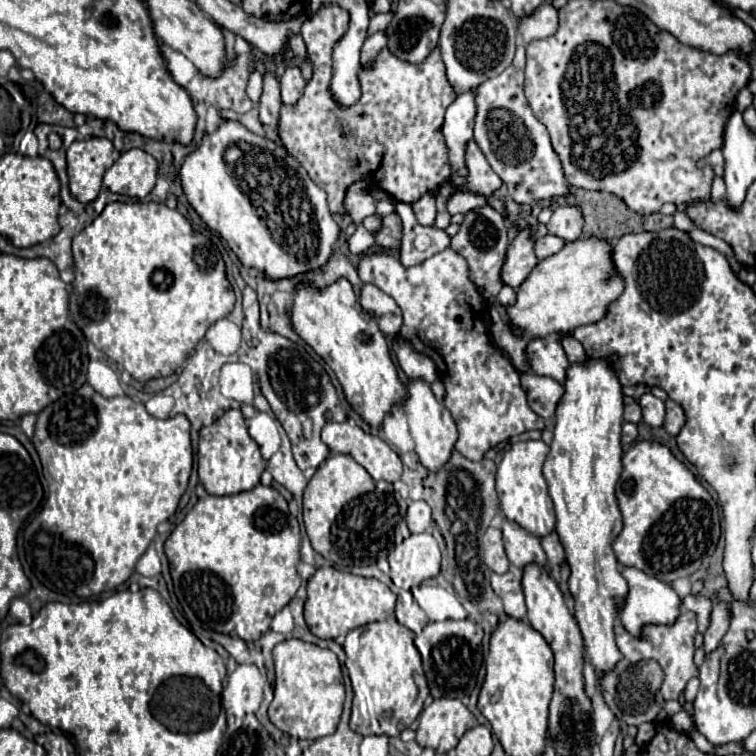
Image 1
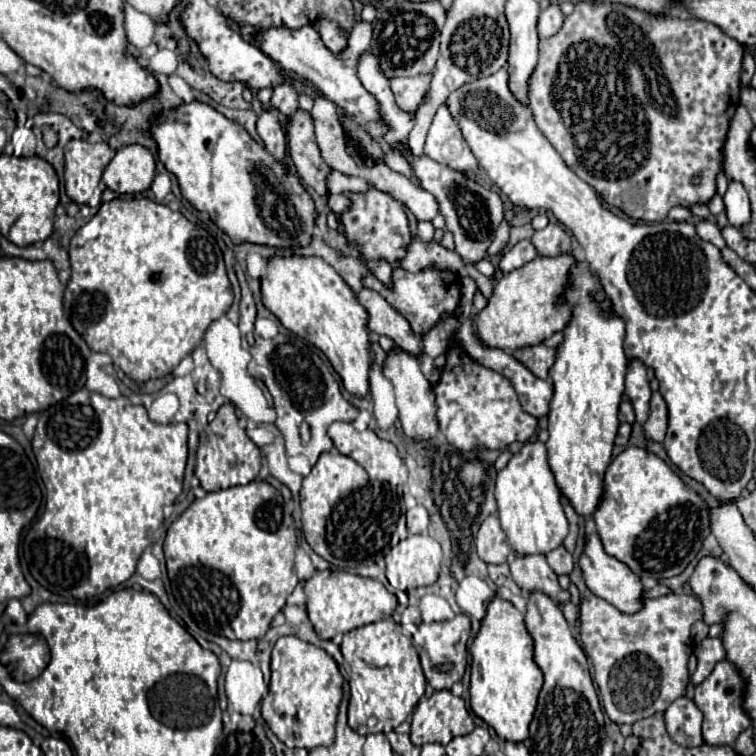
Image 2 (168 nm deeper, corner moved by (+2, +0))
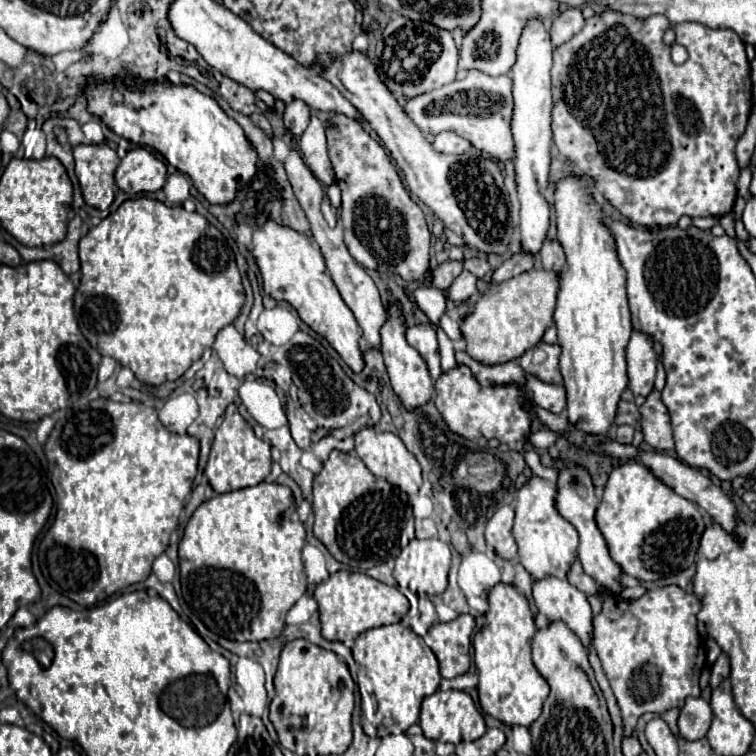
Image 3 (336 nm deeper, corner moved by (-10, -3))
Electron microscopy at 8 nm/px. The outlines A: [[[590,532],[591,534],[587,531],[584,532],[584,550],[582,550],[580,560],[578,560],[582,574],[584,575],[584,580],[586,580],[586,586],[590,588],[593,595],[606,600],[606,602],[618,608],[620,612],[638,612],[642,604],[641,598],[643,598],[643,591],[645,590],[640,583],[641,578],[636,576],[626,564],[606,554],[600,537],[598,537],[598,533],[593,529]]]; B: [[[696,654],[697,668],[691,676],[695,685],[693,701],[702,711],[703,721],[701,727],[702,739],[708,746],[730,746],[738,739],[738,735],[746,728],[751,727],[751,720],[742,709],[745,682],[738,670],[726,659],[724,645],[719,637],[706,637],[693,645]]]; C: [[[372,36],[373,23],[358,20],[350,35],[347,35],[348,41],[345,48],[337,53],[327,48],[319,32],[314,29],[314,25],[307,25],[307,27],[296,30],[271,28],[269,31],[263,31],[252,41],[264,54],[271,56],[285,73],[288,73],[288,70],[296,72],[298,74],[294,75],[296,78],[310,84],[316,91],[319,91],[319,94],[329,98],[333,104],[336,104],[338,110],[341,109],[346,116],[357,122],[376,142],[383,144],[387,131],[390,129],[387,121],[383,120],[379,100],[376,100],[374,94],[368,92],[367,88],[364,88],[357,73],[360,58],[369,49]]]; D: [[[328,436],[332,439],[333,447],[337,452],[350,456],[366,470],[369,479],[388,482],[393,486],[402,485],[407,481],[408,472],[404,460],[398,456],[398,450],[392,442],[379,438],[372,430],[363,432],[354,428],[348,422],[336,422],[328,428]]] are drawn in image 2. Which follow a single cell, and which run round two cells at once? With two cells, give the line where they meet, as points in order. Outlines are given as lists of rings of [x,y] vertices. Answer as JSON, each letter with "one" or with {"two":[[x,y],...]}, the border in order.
{"A":"one","B":{"two":[[724,660],[722,659],[702,681],[695,685]]},"C":"one","D":"one"}

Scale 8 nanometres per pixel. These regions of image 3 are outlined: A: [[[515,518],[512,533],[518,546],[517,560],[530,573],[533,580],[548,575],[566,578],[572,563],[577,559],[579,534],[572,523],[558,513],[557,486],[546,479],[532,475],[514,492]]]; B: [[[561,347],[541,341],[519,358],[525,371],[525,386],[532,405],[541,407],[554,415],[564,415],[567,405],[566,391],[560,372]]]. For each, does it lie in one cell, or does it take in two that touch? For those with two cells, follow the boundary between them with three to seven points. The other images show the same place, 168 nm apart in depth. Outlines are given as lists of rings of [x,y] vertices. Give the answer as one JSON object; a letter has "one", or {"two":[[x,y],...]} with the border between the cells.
{"A":"one","B":{"two":[[525,374],[533,374],[545,382],[562,384]]}}

